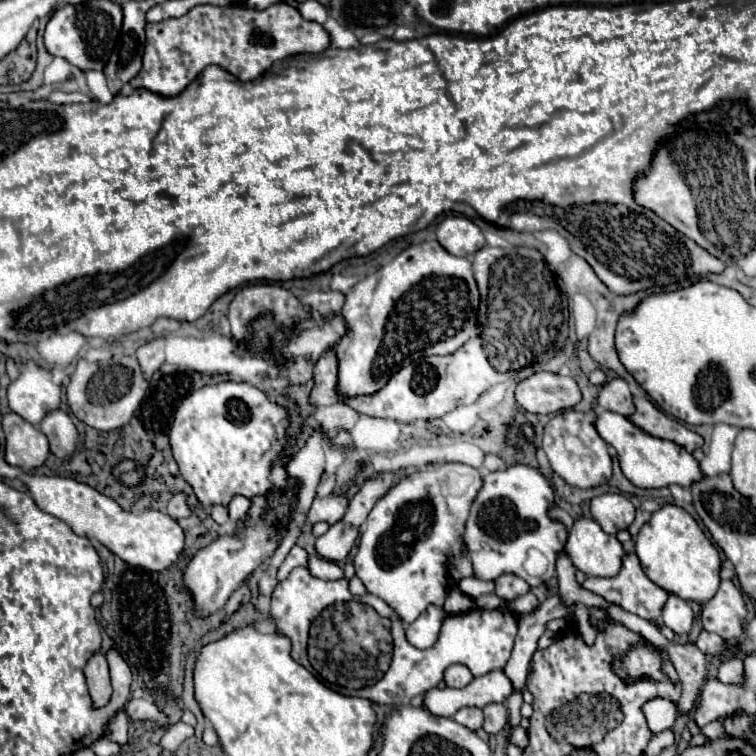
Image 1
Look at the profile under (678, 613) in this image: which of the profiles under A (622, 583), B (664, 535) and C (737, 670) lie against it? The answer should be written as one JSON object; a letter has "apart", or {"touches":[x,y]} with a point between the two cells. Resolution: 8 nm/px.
{"A":{"touches":[663,607]},"B":{"touches":[680,597]},"C":"apart"}

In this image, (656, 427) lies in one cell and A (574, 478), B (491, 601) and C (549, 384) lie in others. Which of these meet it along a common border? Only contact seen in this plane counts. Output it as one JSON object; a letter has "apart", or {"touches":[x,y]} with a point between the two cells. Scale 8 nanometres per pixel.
{"A":"apart","B":"apart","C":"apart"}

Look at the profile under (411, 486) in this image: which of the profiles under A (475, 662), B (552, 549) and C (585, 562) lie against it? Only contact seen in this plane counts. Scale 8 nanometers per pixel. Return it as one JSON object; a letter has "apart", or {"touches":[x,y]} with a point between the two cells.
{"A":{"touches":[400,619]},"B":{"touches":[470,507]},"C":"apart"}

